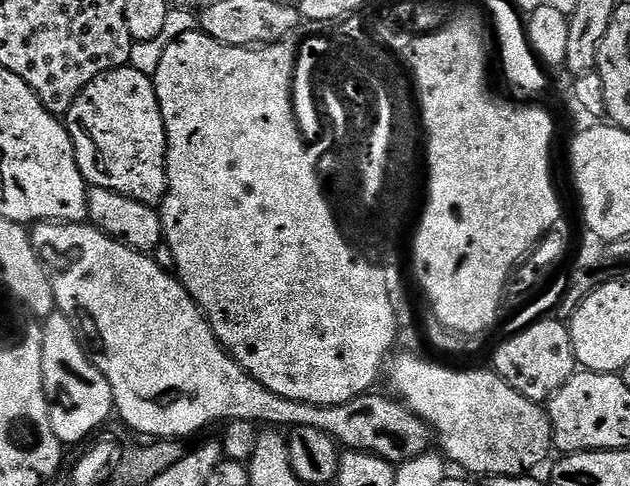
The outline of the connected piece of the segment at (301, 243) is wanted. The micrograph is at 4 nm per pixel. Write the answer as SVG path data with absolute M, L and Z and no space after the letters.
M200 30L183 34L178 40L171 42L167 50L163 50L159 70L155 70L151 78L155 94L159 98L159 110L163 114L167 134L165 173L169 179L169 188L165 192L165 199L159 205L161 225L165 231L163 244L166 249L169 247L169 252L173 255L177 279L205 315L205 321L211 326L215 338L247 375L254 376L260 384L267 386L267 390L288 400L335 406L351 402L357 396L366 395L372 389L369 387L376 382L377 375L380 372L382 375L387 357L394 351L393 343L397 340L399 312L389 305L389 296L385 296L385 280L381 280L381 272L376 272L374 268L365 268L365 264L353 260L353 255L345 252L345 244L337 240L333 220L329 220L329 212L325 212L325 204L321 204L317 180L313 180L313 171L305 161L305 152L301 152L301 143L297 141L297 132L293 132L293 119L289 116L287 64L292 63L292 60L293 52L289 52L288 46L281 43L232 48L215 42Z

